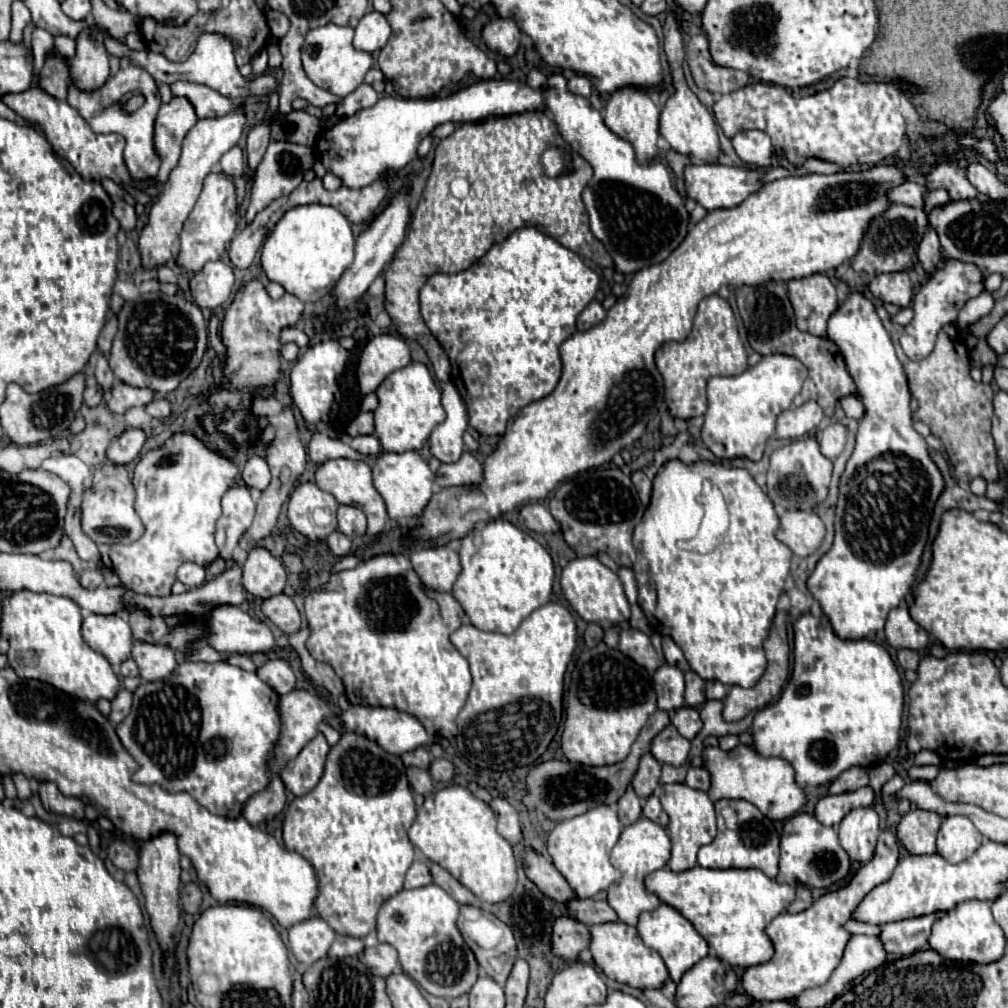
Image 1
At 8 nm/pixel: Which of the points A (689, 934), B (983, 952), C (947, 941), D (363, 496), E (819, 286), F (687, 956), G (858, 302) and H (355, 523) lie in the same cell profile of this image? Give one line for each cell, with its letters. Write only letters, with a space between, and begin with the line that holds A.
A F
B C
D
E
G
H

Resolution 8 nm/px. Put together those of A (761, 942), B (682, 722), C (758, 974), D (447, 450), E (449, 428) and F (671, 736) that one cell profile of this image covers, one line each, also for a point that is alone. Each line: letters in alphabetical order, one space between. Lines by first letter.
A
B
C
D E
F

